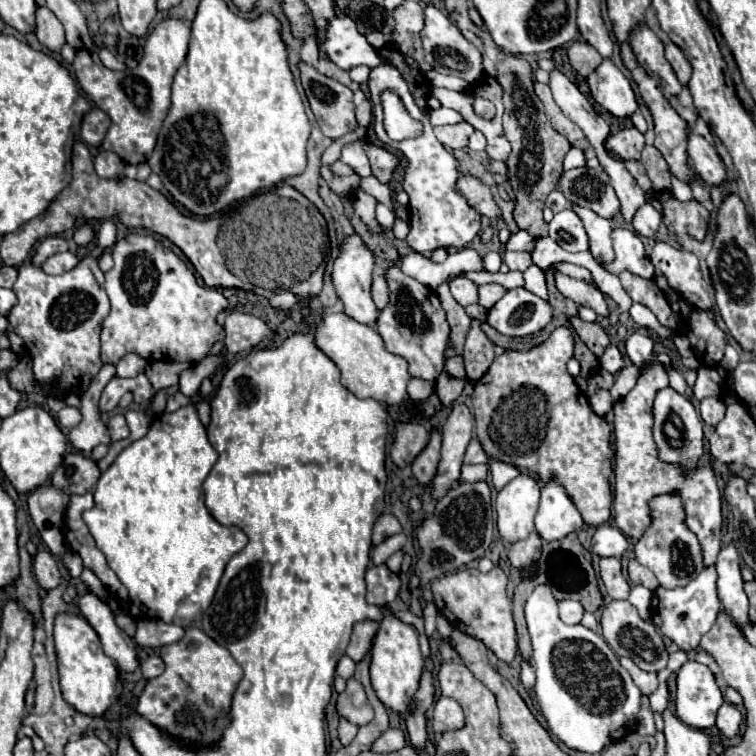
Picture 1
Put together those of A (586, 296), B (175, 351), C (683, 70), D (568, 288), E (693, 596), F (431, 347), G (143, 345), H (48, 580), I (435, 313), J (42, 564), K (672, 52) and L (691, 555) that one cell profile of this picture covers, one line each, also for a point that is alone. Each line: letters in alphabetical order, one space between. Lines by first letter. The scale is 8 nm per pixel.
A D
B G
C K
E
F I
H J
L

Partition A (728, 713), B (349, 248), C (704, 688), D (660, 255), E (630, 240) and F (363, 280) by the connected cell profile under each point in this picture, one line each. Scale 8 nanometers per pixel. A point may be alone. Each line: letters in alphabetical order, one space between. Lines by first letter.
A
B F
C
D
E

